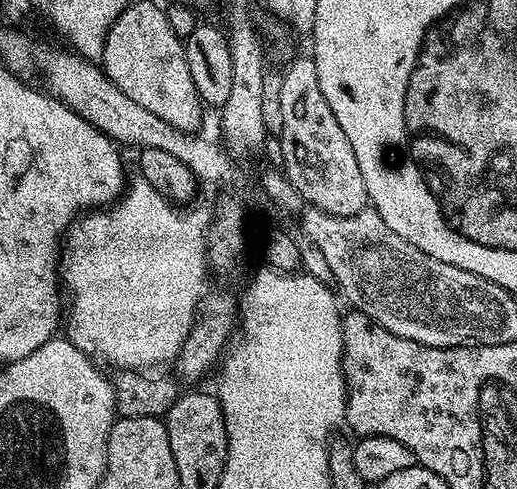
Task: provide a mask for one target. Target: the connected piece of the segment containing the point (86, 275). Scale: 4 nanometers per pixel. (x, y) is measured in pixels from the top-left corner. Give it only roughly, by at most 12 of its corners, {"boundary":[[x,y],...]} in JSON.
{"boundary":[[143,177],[68,228],[66,338],[171,364],[208,283],[210,211]]}

